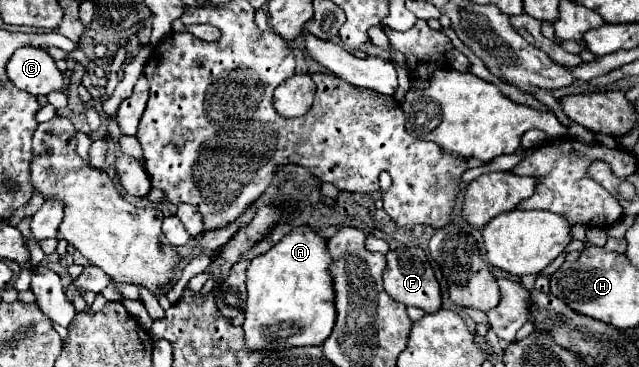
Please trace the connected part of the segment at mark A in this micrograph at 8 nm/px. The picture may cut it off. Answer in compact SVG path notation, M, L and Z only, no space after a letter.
M295 228L269 252L255 256L247 268L247 306L245 306L245 348L255 350L275 350L275 348L299 348L299 346L319 346L329 338L335 324L333 308L333 284L329 276L329 252L325 240L317 236L311 228Z

